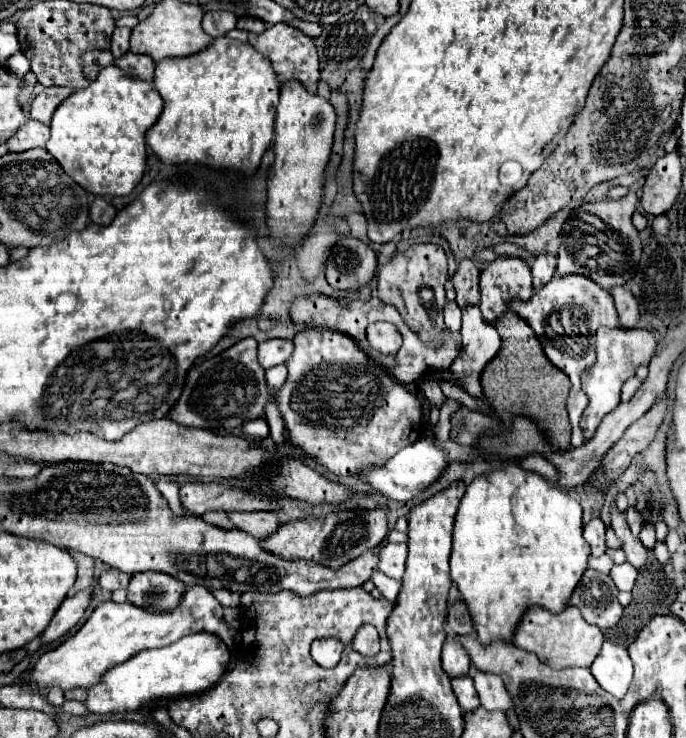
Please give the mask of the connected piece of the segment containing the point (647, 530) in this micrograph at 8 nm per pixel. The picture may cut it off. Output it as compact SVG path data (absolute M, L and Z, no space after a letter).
M651 523L643 525L643 527L641 527L641 535L639 535L639 539L641 539L641 543L643 543L647 549L653 549L655 543L657 543L657 539L655 539L655 527L653 527Z

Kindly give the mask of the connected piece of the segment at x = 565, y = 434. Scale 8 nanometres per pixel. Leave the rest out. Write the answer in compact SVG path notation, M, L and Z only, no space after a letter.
M507 309L507 313L497 319L495 327L501 335L501 351L483 371L481 385L485 399L489 401L497 417L505 423L505 427L511 427L515 417L529 417L545 433L547 443L555 451L569 449L571 423L567 413L567 397L571 391L571 381L563 371L549 363L535 339L535 333L513 311Z

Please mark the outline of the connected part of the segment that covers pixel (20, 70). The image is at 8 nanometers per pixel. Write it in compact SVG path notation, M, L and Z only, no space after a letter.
M19 51L19 53L15 53L15 55L11 55L11 57L7 59L5 67L7 67L11 73L17 73L17 75L25 75L25 73L31 69L29 61L25 59L25 55L23 55L21 51Z

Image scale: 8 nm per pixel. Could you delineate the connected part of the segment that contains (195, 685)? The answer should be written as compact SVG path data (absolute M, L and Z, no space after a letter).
M193 633L181 637L177 643L171 643L167 647L141 651L129 661L109 669L99 685L87 689L89 697L85 705L89 707L91 713L97 715L127 713L139 709L141 705L157 697L191 695L207 691L223 677L223 673L229 667L229 661L231 661L231 651L219 637L215 637L213 633Z

